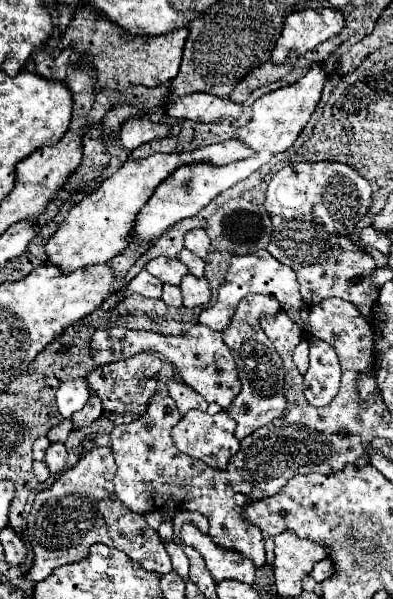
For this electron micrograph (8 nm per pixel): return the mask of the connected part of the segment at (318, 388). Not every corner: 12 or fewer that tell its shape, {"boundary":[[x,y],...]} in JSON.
{"boundary":[[310,338],[304,396],[326,406],[338,394],[340,364],[334,348]]}

